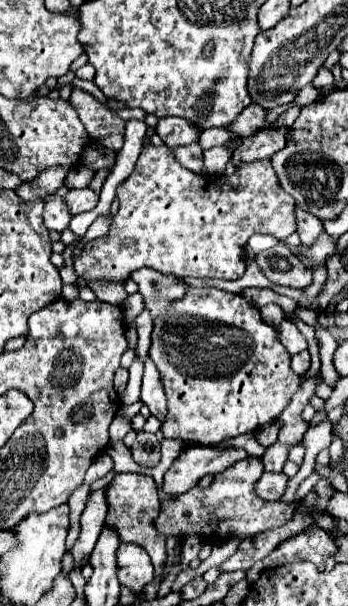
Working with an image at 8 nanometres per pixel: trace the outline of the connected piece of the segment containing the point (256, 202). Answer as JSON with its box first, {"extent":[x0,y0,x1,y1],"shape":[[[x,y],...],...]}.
{"extent":[73,145,295,283],"shape":[[[147,145],[135,165],[135,171],[117,187],[121,207],[113,217],[111,229],[105,237],[83,245],[81,255],[73,257],[73,267],[79,279],[125,283],[133,271],[151,267],[161,273],[175,273],[181,277],[211,277],[211,279],[241,279],[245,265],[241,259],[247,239],[255,233],[267,233],[283,239],[295,233],[295,199],[285,195],[277,173],[269,159],[241,163],[233,175],[199,175],[181,167],[167,145]]]}

